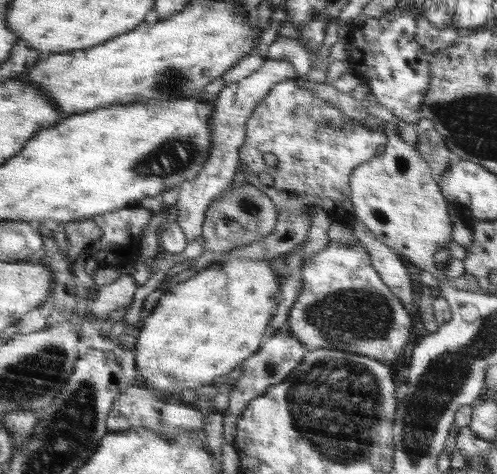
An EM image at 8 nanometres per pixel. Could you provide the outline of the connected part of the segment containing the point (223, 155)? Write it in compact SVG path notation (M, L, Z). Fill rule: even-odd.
M266 59L257 72L252 72L241 81L228 83L221 89L218 98L213 102L214 109L210 115L212 143L210 143L208 159L194 179L186 180L180 185L180 199L175 204L178 208L177 225L184 232L187 243L201 237L208 205L220 197L222 191L229 189L232 181L234 181L234 175L236 175L236 169L239 165L239 149L244 143L246 124L254 108L256 108L256 104L262 101L262 98L266 97L266 94L278 82L296 77L295 69L290 65L290 61Z

